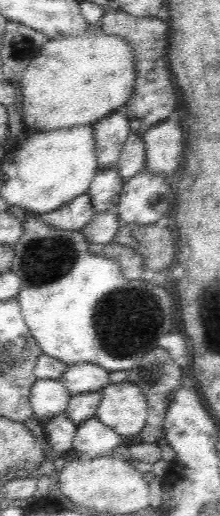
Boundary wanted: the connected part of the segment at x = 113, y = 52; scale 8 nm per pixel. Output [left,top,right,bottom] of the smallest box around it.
[20,29,135,131]

